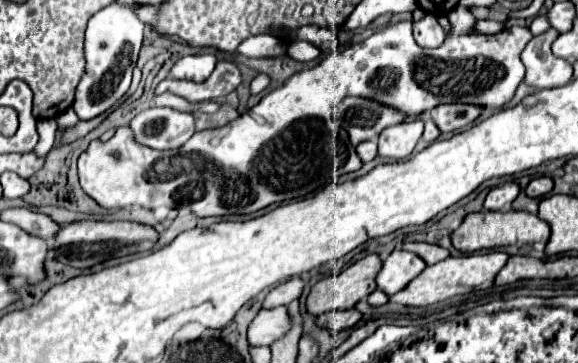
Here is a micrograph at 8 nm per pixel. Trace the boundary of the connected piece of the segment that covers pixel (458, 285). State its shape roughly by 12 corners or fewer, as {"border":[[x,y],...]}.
{"border":[[478,252],[426,266],[388,300],[428,306],[484,290],[508,254]]}

